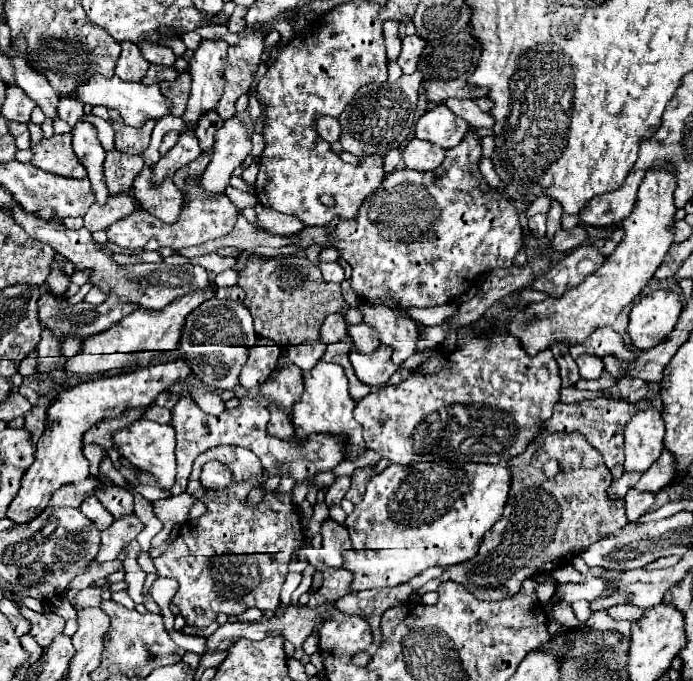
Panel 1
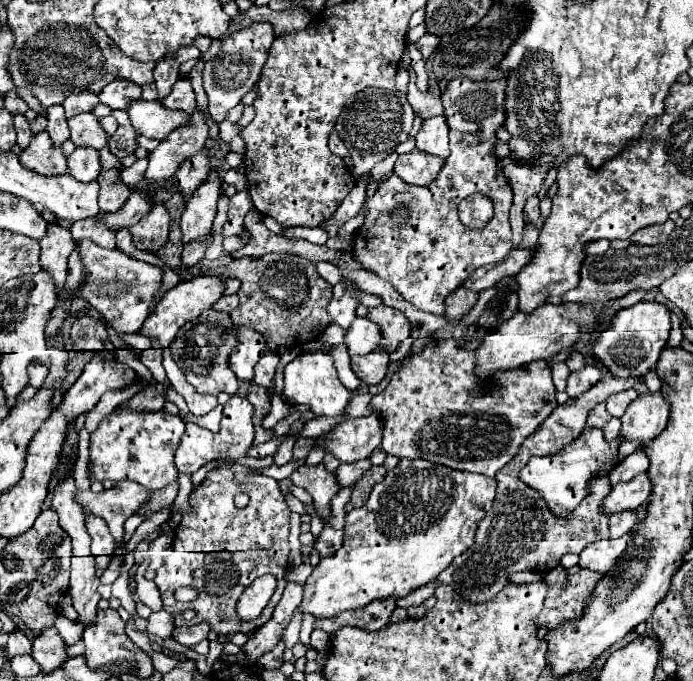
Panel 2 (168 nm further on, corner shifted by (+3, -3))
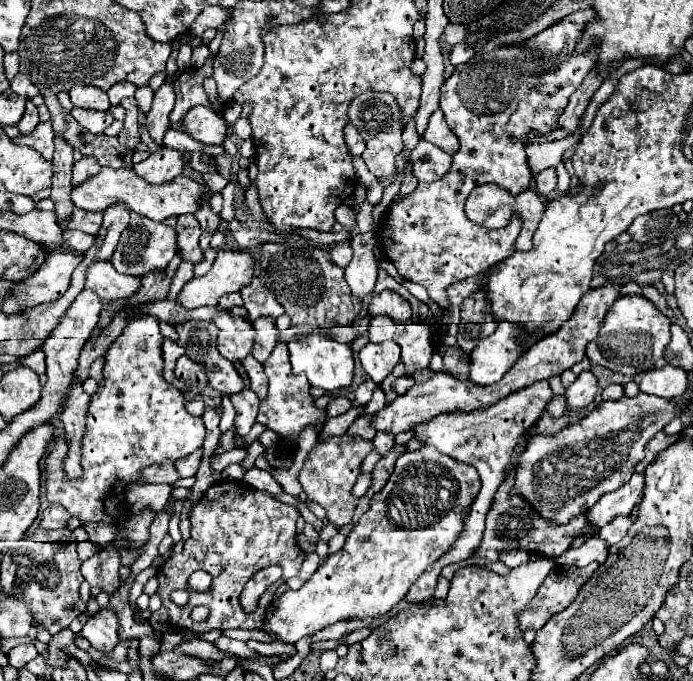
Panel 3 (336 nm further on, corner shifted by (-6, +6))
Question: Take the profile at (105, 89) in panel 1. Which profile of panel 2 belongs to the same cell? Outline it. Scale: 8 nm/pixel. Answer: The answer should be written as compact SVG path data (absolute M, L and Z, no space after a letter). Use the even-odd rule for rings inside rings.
M144 99L130 101L128 115L130 115L132 127L136 129L138 135L158 139L158 141L162 141L172 129L184 125L190 117L184 111L164 107L158 99L154 99L154 101L144 101Z

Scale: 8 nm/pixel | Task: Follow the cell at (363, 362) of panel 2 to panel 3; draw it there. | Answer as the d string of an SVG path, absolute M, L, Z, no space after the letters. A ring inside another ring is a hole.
M393 340L381 342L381 344L369 342L359 352L359 358L361 358L361 366L363 366L365 374L375 384L381 384L393 372L393 368L399 364L399 360L401 360L401 348Z

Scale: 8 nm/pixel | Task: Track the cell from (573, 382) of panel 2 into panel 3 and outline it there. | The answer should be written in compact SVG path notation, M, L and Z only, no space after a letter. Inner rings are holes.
M581 372L579 378L565 390L565 410L583 410L587 408L597 394L597 378L593 372Z

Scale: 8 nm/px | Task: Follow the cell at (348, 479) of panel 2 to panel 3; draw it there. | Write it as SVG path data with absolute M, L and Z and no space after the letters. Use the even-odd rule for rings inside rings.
M377 432L377 436L373 438L373 444L375 444L375 450L385 456L393 446L395 446L395 434L389 434L389 432Z

